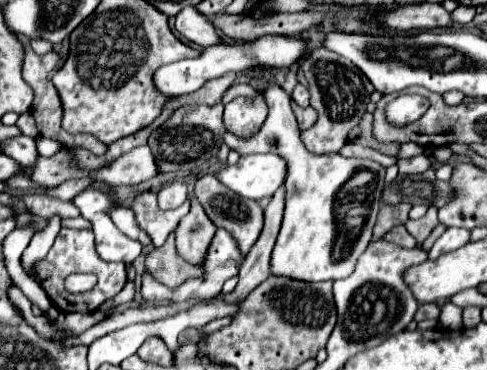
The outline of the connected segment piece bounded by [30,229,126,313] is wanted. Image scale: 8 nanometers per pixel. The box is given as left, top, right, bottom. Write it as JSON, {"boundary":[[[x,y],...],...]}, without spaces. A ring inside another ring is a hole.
{"boundary":[[[60,229],[50,253],[46,255],[44,261],[40,261],[32,271],[30,271],[30,277],[34,281],[40,283],[40,287],[48,293],[48,297],[54,301],[54,305],[58,309],[62,309],[64,313],[92,313],[96,311],[106,299],[114,297],[116,293],[122,291],[124,283],[126,283],[126,271],[124,271],[124,265],[122,263],[106,263],[106,261],[100,261],[96,249],[94,249],[94,235],[90,229]],[[72,273],[94,273],[98,277],[98,283],[94,285],[94,289],[86,291],[86,293],[80,293],[80,295],[72,295],[64,289],[64,279]]]}

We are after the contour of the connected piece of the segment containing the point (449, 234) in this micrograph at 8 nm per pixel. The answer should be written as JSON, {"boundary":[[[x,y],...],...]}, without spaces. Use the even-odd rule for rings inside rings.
{"boundary":[[[450,227],[444,231],[444,235],[434,243],[434,247],[428,251],[430,259],[440,257],[442,253],[448,253],[450,249],[458,249],[462,245],[466,245],[470,241],[470,231],[468,229],[458,229],[458,227]]]}

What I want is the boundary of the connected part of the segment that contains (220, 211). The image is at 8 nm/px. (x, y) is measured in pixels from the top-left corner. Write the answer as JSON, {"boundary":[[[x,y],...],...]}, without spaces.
{"boundary":[[[202,175],[196,181],[194,195],[202,203],[206,215],[210,217],[210,221],[216,227],[224,227],[234,237],[234,241],[238,243],[240,253],[246,255],[250,251],[250,247],[254,245],[254,241],[258,241],[258,237],[262,233],[262,225],[264,225],[264,211],[258,205],[258,201],[250,201],[250,199],[238,197],[234,191],[226,189],[214,175]]]}

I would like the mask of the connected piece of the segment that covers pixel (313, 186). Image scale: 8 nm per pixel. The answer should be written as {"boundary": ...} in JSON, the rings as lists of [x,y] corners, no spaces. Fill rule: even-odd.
{"boundary":[[[266,81],[262,87],[270,107],[268,119],[260,133],[248,141],[226,135],[226,143],[240,155],[246,153],[276,153],[288,161],[286,177],[286,211],[282,229],[278,233],[270,275],[288,277],[296,281],[336,281],[354,271],[358,257],[364,253],[372,239],[376,215],[382,207],[382,189],[386,169],[370,159],[346,159],[340,153],[312,155],[300,141],[300,129],[290,107],[290,95],[276,83]],[[276,141],[276,143],[274,143]],[[368,171],[372,179],[354,181],[352,177]]]}

